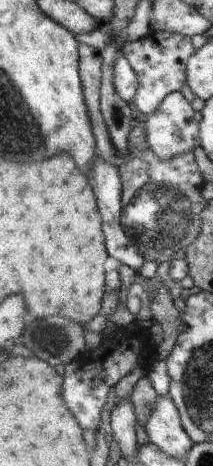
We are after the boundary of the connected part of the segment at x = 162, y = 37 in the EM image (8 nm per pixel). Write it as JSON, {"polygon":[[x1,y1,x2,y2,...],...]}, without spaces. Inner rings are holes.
{"polygon":[[152,30,141,39,125,43,120,51,126,56,138,78,132,106,138,116,154,114,160,102,172,92,180,92,187,82,187,61,194,53,194,47,189,37,174,32]]}

